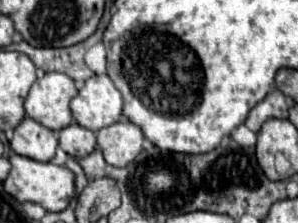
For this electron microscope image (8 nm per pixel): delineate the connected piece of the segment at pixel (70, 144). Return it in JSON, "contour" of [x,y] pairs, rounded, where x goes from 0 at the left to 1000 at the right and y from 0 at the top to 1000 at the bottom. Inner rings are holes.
{"contour":[[[238,552],[198,587],[198,659],[238,704],[279,713],[319,668],[319,596],[272,570],[265,552]]]}

